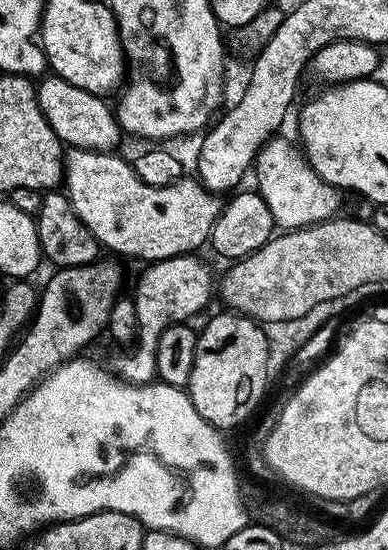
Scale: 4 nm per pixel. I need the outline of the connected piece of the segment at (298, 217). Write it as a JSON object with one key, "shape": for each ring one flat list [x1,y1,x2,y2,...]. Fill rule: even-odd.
{"shape":[[274,136,261,147,253,163,257,190,269,205,276,227,303,229,327,221,338,213,340,191,308,166,306,157,283,136]]}

